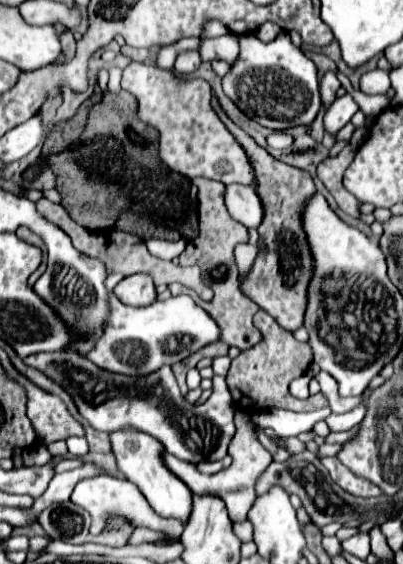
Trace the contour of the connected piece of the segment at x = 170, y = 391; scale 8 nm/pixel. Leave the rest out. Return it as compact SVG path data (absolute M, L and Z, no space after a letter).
M77 350L39 352L23 358L31 368L37 368L47 378L57 382L73 398L79 414L85 422L97 430L117 430L133 426L157 438L169 454L179 460L197 464L201 460L221 460L227 454L227 446L235 434L233 424L233 400L227 390L226 375L231 364L228 355L213 360L211 398L205 404L189 404L171 372L171 366L161 366L157 372L147 376L125 376L95 366L87 356Z

